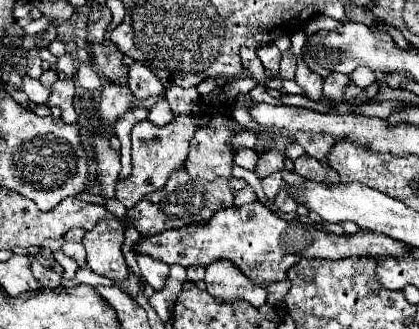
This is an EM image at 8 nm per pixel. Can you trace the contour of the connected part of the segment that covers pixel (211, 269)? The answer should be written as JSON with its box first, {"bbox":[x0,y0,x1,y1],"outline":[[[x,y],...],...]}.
{"bbox":[205,259,267,307],"outline":[[[227,259],[207,265],[205,283],[207,283],[207,291],[221,301],[245,299],[253,307],[261,307],[265,305],[267,299],[265,287],[251,281],[233,261]]]}

